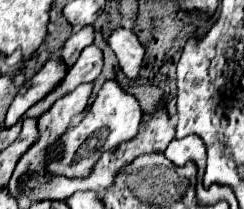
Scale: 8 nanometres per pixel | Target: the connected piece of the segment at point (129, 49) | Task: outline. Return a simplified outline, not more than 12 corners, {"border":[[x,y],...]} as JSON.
{"border":[[117,28],[107,42],[123,74],[137,80],[145,48],[133,30]]}

